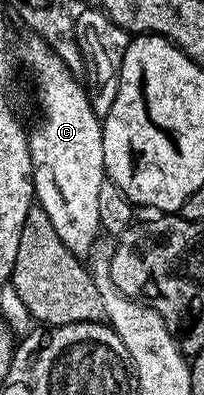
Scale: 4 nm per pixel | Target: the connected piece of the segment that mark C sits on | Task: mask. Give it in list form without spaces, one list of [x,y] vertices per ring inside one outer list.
[[[29,37],[24,46],[24,62],[32,73],[36,85],[36,102],[40,105],[40,123],[28,134],[28,147],[32,161],[32,192],[35,201],[50,216],[50,221],[62,236],[62,244],[70,248],[76,257],[84,260],[89,257],[92,247],[101,237],[102,231],[98,216],[98,190],[106,175],[104,172],[104,132],[101,119],[97,118],[88,99],[87,89],[81,79],[62,64],[62,60],[41,38]]]

